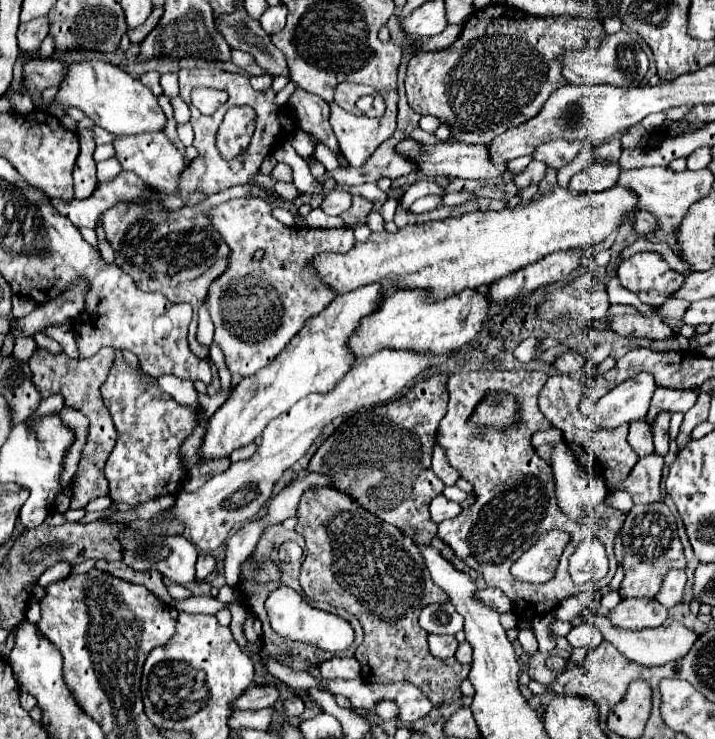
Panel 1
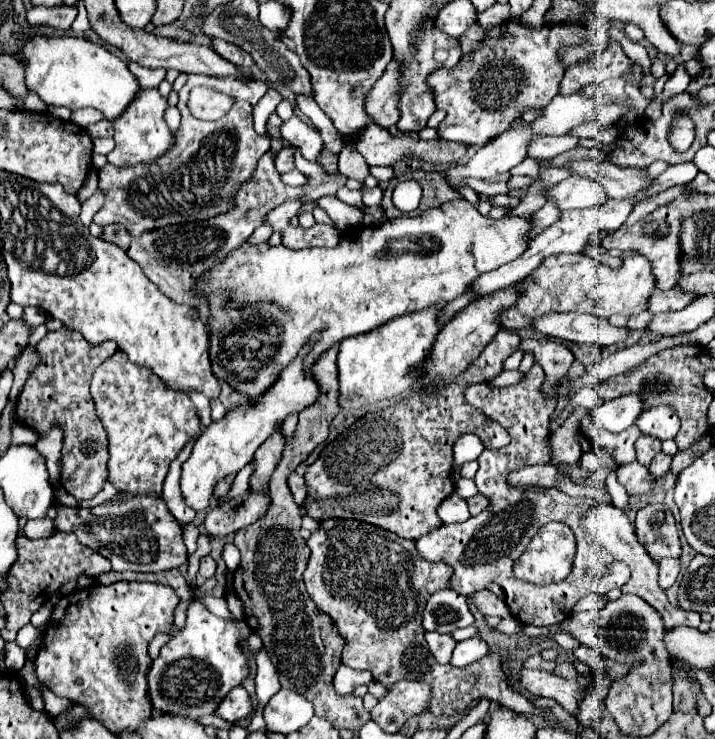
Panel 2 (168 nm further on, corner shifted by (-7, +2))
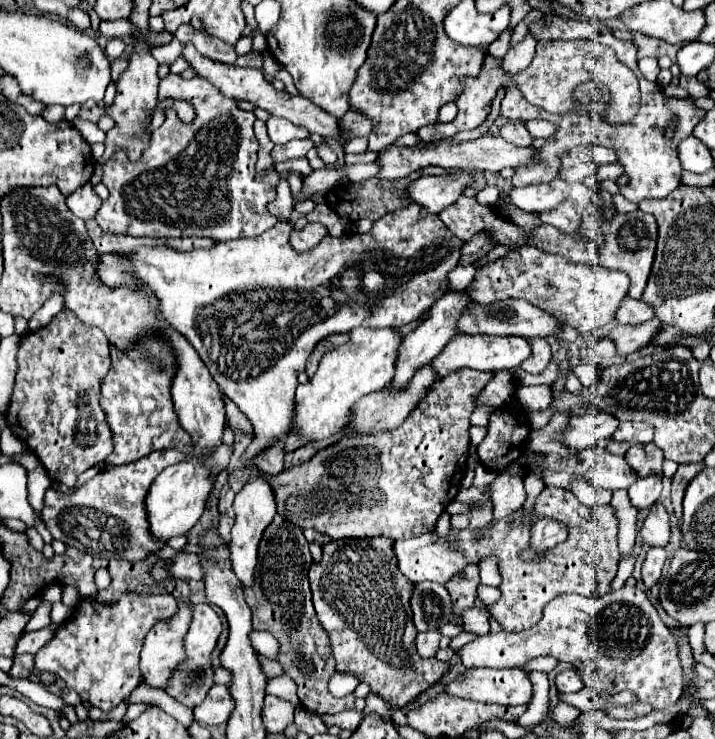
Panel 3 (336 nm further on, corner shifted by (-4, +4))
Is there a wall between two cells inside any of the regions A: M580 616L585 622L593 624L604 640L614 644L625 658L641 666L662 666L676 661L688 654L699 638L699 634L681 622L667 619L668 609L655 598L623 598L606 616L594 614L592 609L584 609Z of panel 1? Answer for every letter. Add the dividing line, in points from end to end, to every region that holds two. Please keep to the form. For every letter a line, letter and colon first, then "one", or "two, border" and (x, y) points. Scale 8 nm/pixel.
A: two, border (606, 615), (606, 618), (615, 627), (631, 630), (655, 627), (666, 619)

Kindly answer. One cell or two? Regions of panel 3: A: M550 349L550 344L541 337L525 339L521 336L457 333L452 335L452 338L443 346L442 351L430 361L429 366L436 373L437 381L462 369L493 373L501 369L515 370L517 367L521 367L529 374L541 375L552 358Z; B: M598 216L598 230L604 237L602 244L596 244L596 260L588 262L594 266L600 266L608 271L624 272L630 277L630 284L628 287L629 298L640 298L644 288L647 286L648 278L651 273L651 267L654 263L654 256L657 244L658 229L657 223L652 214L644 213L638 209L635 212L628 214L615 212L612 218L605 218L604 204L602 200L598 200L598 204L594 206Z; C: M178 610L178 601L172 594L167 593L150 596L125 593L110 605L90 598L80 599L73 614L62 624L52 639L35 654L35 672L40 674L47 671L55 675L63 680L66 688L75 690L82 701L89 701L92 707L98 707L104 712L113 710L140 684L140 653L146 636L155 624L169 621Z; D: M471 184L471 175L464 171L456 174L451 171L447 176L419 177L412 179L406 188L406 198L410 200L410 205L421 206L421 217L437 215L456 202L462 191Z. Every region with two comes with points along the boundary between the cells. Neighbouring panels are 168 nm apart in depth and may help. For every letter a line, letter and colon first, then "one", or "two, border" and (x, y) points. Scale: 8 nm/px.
A: two, border (527, 339), (526, 341), (530, 345), (530, 352), (521, 362), (521, 366)
B: one
C: one
D: one

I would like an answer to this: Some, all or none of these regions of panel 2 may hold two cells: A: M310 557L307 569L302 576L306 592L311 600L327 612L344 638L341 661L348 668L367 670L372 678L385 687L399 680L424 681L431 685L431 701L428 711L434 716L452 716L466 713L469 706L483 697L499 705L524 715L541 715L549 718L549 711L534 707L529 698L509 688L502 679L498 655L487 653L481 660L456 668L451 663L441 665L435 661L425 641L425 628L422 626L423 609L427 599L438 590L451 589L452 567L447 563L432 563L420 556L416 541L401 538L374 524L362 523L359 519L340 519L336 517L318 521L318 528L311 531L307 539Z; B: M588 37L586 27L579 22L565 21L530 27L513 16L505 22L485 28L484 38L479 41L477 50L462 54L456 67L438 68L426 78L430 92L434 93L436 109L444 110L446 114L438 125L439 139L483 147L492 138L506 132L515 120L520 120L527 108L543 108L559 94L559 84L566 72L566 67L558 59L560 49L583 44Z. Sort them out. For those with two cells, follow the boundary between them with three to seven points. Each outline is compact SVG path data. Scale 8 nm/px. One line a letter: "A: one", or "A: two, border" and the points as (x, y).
A: one
B: one

